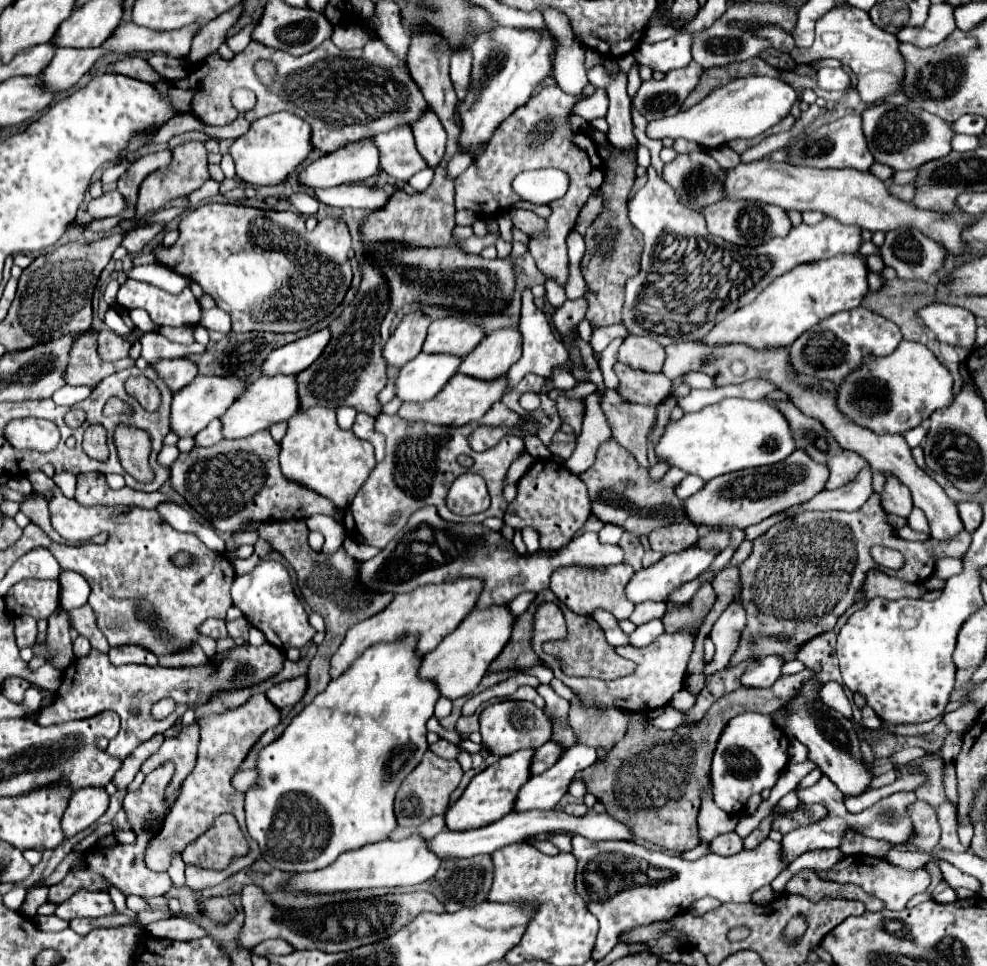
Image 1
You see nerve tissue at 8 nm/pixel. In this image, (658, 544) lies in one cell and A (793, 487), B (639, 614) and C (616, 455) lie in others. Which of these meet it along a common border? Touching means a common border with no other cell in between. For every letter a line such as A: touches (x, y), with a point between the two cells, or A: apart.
A: touches (693, 524)
B: apart
C: touches (667, 526)

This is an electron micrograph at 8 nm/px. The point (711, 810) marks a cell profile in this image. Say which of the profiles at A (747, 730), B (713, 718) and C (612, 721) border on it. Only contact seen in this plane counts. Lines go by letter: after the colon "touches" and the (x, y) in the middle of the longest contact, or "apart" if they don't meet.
A: touches (719, 806)
B: touches (698, 811)
C: apart

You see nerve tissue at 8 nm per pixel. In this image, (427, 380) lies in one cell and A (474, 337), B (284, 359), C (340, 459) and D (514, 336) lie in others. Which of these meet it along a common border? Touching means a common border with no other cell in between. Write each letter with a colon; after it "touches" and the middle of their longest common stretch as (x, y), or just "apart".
A: touches (443, 352)
B: apart
C: apart
D: touches (459, 363)

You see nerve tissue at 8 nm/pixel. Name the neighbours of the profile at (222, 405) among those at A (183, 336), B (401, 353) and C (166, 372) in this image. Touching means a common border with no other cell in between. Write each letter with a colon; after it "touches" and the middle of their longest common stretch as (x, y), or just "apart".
A: apart
B: apart
C: touches (186, 384)

